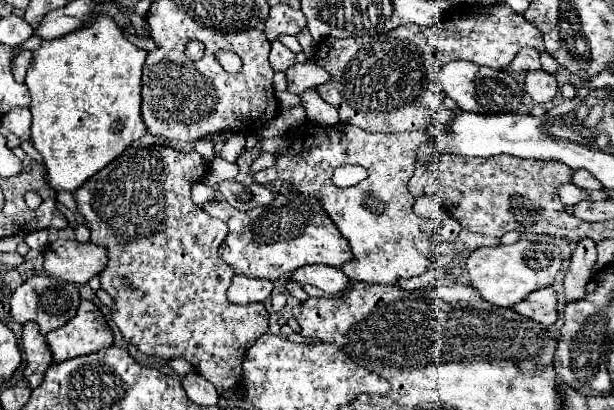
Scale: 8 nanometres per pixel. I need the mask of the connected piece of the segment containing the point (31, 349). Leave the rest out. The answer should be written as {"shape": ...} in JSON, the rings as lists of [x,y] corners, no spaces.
{"shape":[[[27,322],[21,334],[25,350],[25,378],[31,388],[37,388],[43,382],[47,368],[53,364],[53,354],[49,352],[47,338],[39,332],[37,322]]]}

